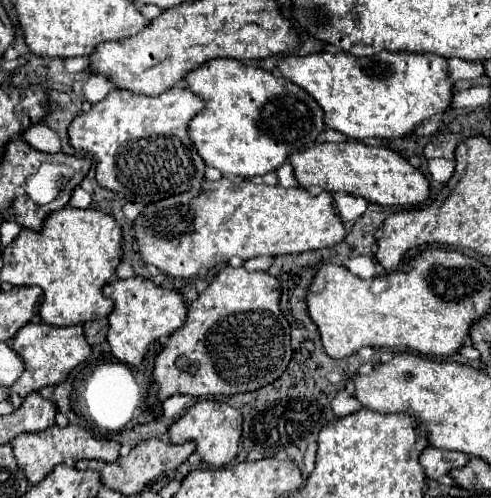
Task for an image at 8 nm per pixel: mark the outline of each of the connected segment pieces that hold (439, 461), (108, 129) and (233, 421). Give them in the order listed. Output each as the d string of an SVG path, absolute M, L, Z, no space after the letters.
M428 447L420 455L420 463L430 479L440 479L440 477L448 475L452 469L464 467L468 461L470 461L470 457L464 453L444 451L444 449L436 449L436 447Z
M172 87L164 91L162 95L148 97L138 95L122 89L112 89L106 99L100 103L94 103L90 111L78 115L70 127L70 143L76 151L92 153L96 159L96 181L100 187L106 187L114 193L122 193L126 201L148 205L154 201L160 201L162 197L186 193L186 191L200 191L204 183L204 171L206 163L202 157L198 157L198 151L194 149L194 143L190 141L188 123L192 117L196 117L204 109L204 101L192 93L186 87Z
M198 401L188 409L186 415L182 415L172 427L168 429L170 441L172 443L186 443L186 441L196 441L198 447L196 451L200 453L202 461L206 461L212 467L224 467L228 465L236 453L238 453L238 443L242 437L242 413L224 401Z

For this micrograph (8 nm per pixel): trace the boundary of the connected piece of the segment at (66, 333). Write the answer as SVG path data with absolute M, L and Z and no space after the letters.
M28 323L24 325L18 335L12 341L14 351L24 359L26 371L22 377L10 387L8 401L18 409L20 403L34 391L40 391L42 387L48 385L58 385L66 381L70 371L80 365L90 353L92 347L84 337L84 327L82 325L72 325L72 327L54 327L48 323Z

